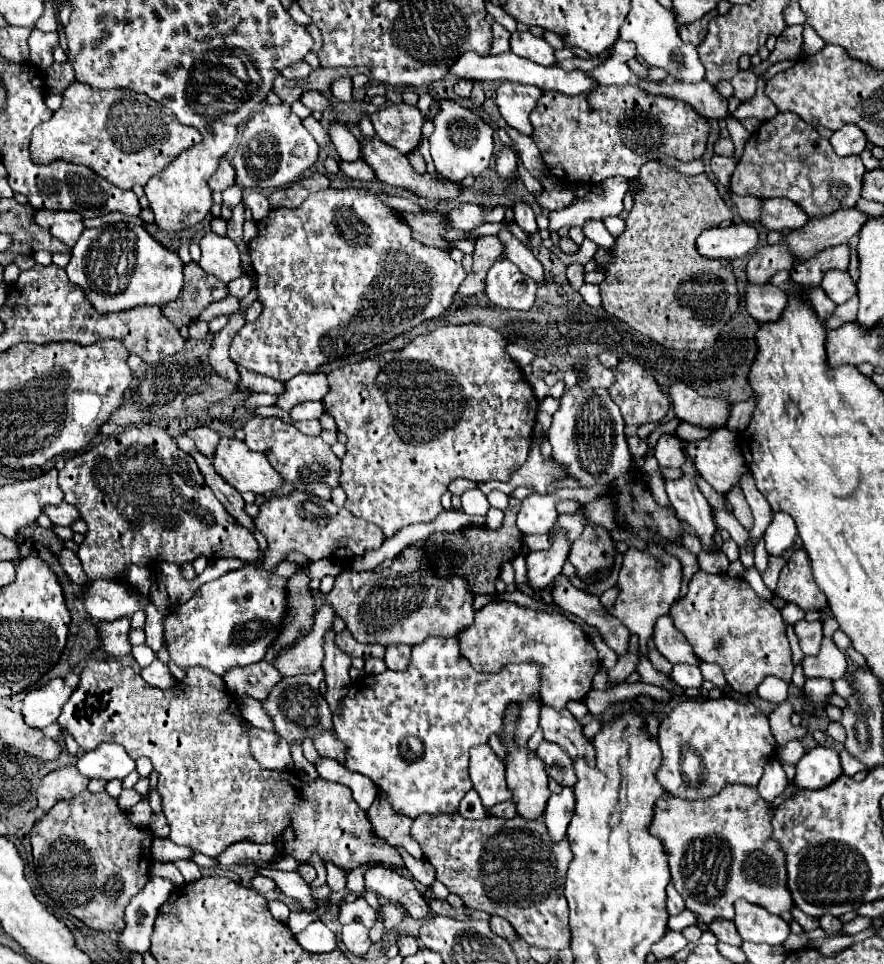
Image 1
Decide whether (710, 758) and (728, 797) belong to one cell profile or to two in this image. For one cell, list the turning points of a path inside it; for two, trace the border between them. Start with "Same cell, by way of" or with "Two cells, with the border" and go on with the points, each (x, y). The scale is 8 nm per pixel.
Two cells, with the border (665, 794), (677, 796), (677, 798), (685, 800), (700, 800), (718, 794), (727, 784), (744, 784), (756, 787)

